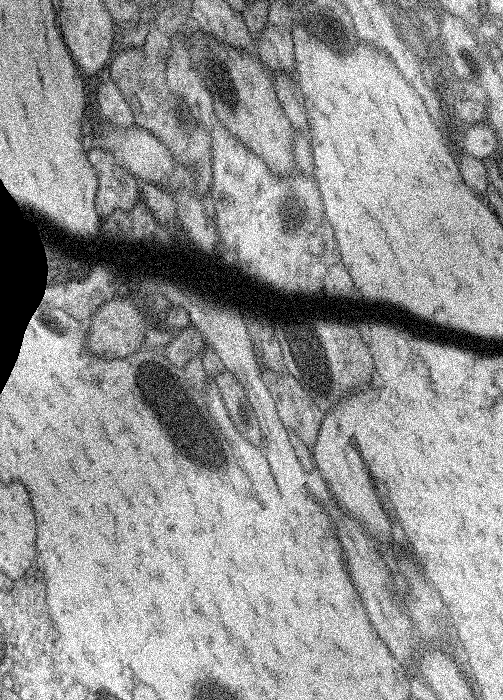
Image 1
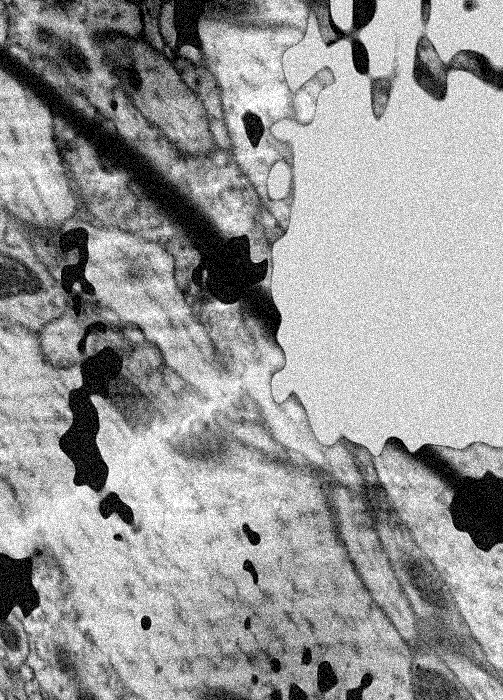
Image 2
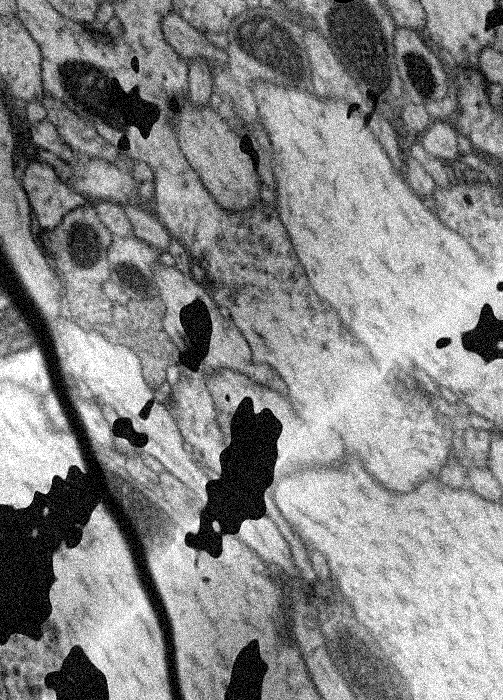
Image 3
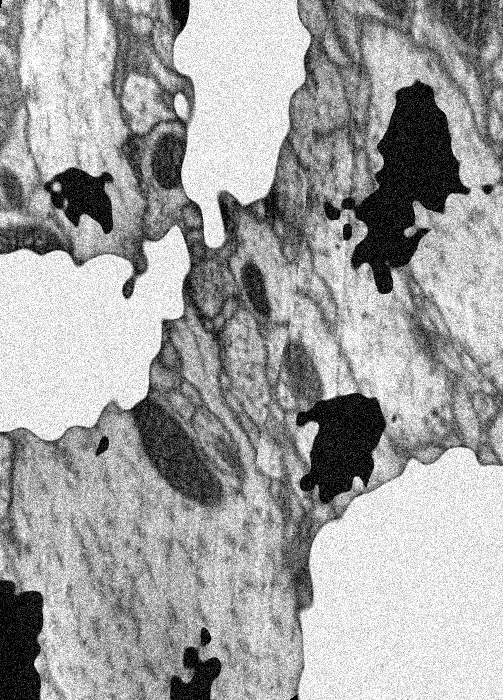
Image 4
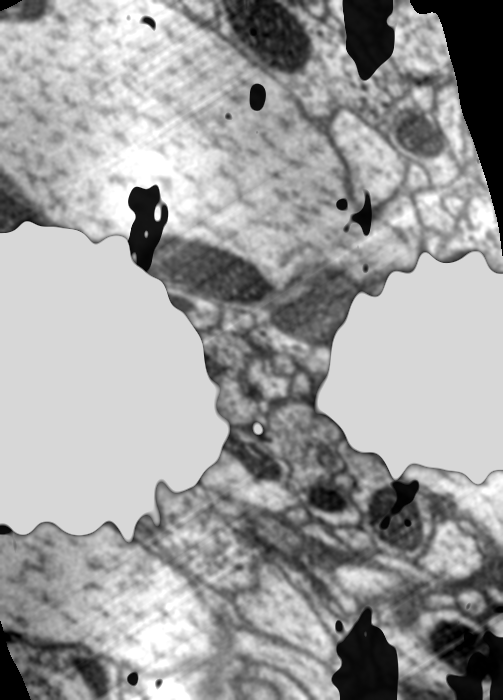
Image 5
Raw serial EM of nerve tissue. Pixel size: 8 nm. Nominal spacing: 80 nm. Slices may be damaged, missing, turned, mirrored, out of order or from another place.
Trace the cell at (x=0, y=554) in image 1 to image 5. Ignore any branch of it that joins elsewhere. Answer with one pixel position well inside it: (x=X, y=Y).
(x=375, y=171)

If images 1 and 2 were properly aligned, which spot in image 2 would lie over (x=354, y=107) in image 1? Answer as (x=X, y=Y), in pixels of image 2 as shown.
(x=252, y=63)

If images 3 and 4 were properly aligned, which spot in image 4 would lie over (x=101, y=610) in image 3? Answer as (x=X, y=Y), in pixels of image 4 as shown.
(x=61, y=531)

